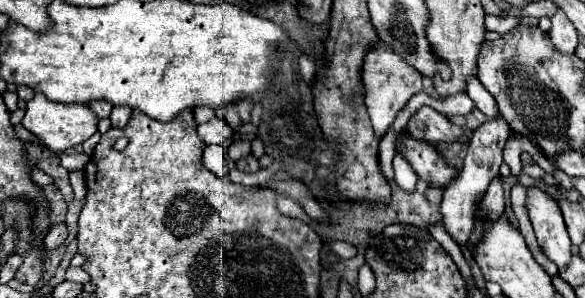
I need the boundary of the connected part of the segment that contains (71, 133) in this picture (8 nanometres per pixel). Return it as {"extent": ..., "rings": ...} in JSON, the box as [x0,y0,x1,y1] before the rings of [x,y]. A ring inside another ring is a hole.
{"extent":[22,93,98,153],"rings":[[[36,93],[28,103],[26,103],[26,113],[22,119],[24,129],[28,129],[34,137],[38,137],[40,145],[54,151],[54,153],[62,153],[74,145],[84,143],[86,139],[90,139],[96,133],[96,125],[98,125],[98,117],[94,115],[94,111],[86,105],[76,105],[76,103],[56,103],[46,99],[44,95]]]}

